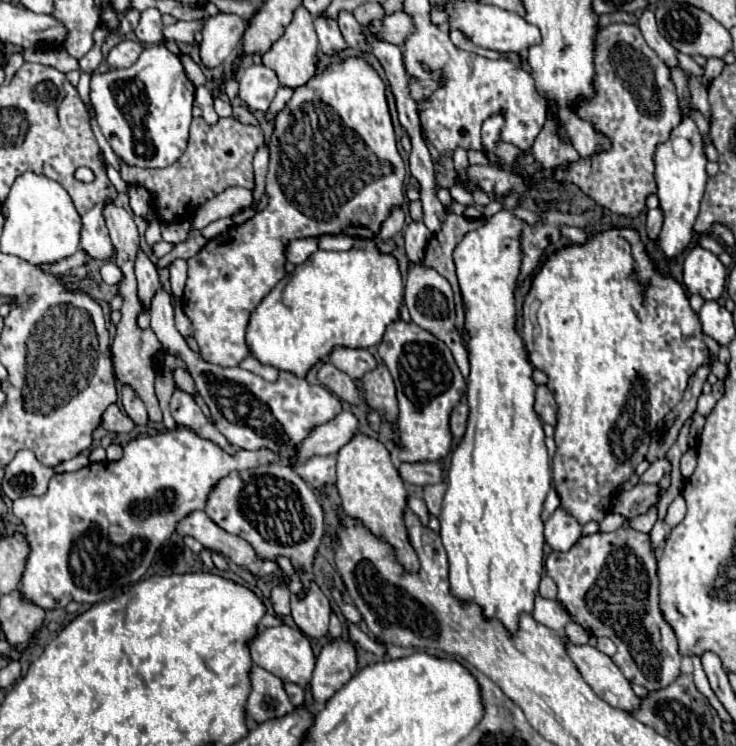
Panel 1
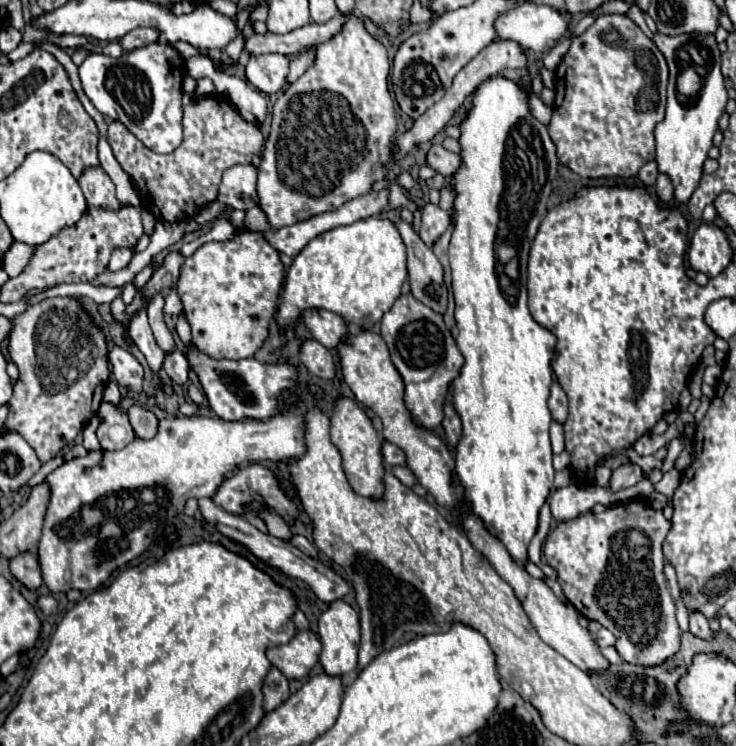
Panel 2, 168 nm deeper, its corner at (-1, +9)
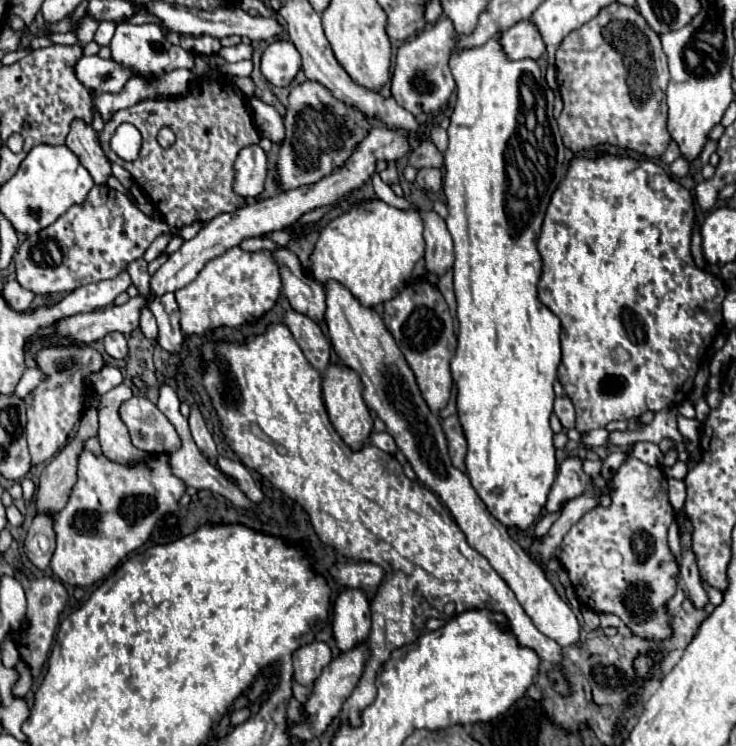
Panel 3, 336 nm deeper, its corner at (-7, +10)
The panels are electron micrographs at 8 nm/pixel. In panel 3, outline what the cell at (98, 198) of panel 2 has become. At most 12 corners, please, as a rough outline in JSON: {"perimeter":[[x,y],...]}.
{"perimeter":[[73,121],[65,145],[105,185],[111,165],[97,133],[85,121]]}

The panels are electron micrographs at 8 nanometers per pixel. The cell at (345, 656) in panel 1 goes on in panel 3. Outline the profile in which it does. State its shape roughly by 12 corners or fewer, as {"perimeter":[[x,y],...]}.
{"perimeter":[[345,589],[335,605],[333,635],[341,651],[371,629],[363,589]]}

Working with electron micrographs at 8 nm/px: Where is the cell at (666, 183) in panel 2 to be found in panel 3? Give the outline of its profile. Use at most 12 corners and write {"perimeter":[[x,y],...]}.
{"perimeter":[[679,157],[669,165],[671,173],[685,177],[689,173],[689,163]]}

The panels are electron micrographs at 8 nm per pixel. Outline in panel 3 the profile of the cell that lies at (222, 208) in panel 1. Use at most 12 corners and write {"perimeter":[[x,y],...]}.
{"perimeter":[[259,145],[241,149],[235,161],[235,193],[263,193],[267,157]]}

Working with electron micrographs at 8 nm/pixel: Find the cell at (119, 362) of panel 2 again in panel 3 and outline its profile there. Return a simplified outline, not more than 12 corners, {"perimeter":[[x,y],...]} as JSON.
{"perimeter":[[123,333],[103,337],[105,351],[115,359],[127,359],[127,341]]}

